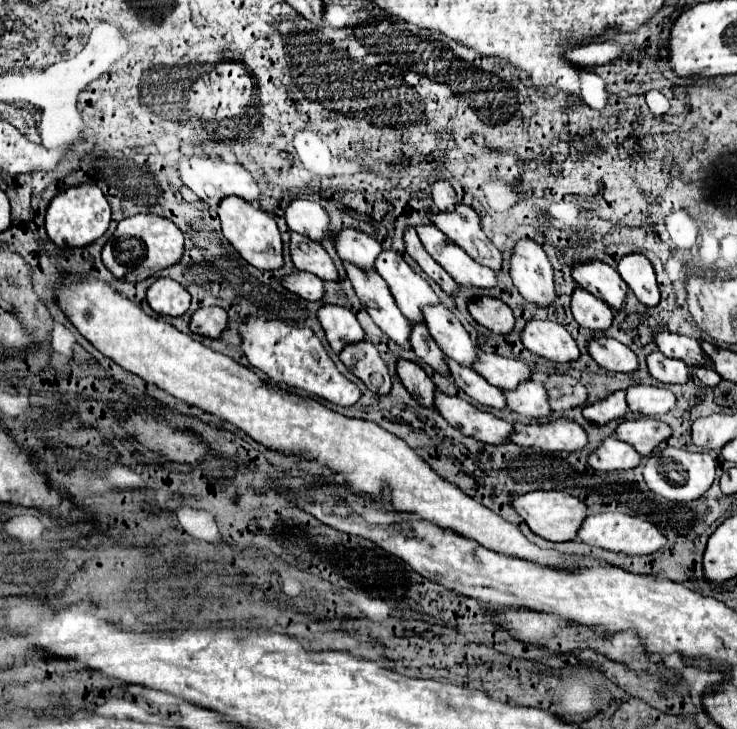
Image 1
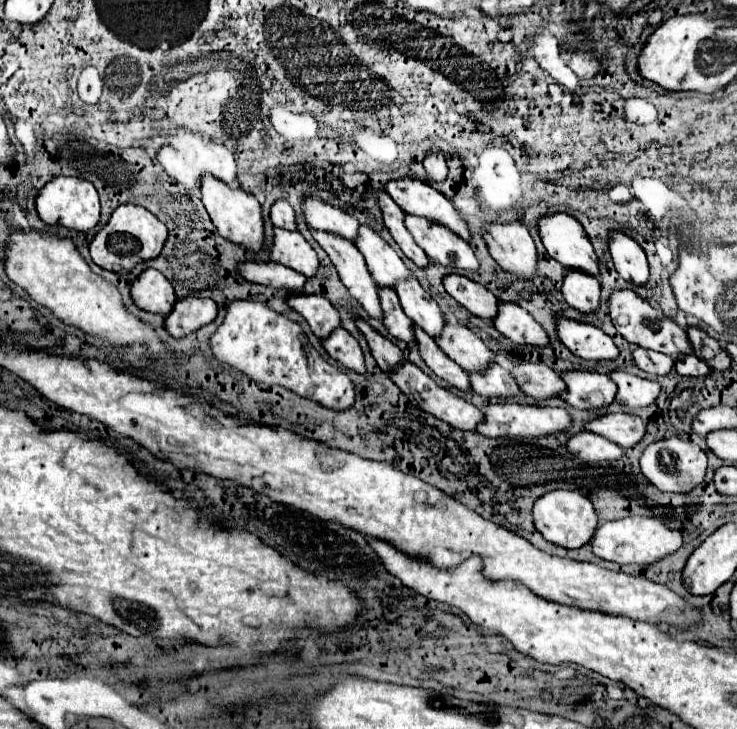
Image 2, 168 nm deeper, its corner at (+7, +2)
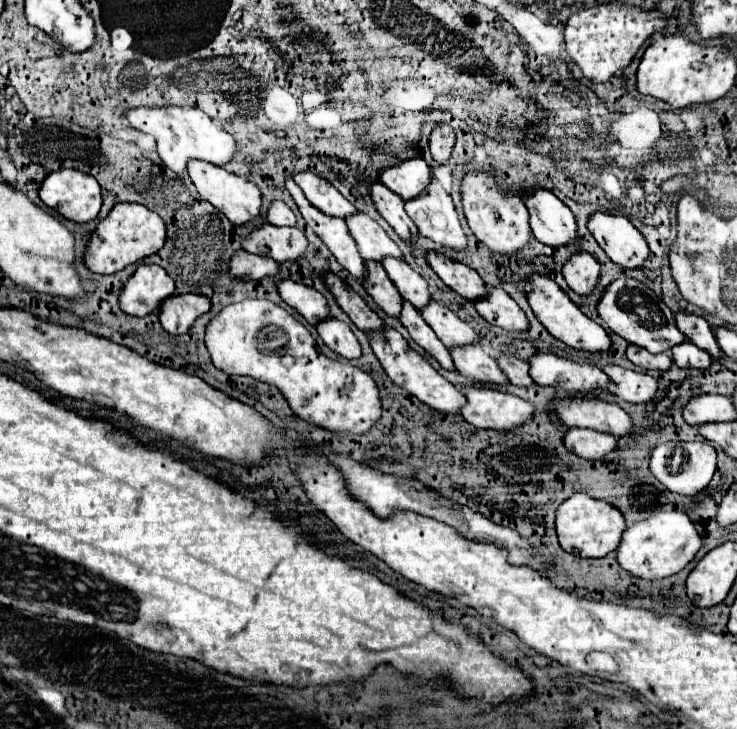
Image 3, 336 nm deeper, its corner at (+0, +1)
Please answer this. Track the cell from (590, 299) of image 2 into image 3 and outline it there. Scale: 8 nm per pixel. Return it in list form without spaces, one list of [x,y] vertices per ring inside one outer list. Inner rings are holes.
[[[578,252],[566,260],[562,274],[576,294],[588,296],[600,282],[600,264],[588,252]]]

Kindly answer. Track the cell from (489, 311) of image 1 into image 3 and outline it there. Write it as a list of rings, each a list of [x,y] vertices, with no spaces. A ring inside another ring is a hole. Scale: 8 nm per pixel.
[[[436,252],[428,254],[428,264],[440,276],[440,280],[446,286],[450,286],[454,292],[458,292],[462,298],[472,300],[472,302],[486,298],[488,290],[486,290],[482,278],[476,274],[476,270],[472,270],[460,262],[448,260]]]

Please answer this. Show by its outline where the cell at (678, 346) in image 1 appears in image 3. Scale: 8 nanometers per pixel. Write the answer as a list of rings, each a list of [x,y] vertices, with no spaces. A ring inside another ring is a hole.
[[[620,276],[618,280],[614,280],[606,288],[606,292],[598,304],[598,314],[608,324],[608,328],[612,332],[616,332],[618,336],[622,336],[630,344],[646,348],[652,354],[670,354],[670,350],[674,346],[688,340],[678,330],[672,310],[646,284],[642,284],[634,278]]]

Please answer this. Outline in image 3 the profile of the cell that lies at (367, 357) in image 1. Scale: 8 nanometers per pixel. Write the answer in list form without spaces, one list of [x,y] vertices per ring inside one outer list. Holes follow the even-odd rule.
[[[328,318],[326,322],[320,322],[316,326],[318,336],[324,340],[324,344],[334,350],[336,354],[340,354],[342,358],[354,360],[360,358],[362,348],[354,336],[354,332],[348,328],[348,324],[336,320],[336,318]]]

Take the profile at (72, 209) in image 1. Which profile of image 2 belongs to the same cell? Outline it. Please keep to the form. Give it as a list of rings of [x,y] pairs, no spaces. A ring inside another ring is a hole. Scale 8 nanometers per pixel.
[[[55,177],[51,179],[37,195],[35,199],[37,205],[37,213],[39,217],[47,223],[47,225],[63,225],[67,229],[75,229],[75,231],[89,231],[97,225],[99,221],[99,213],[101,213],[101,205],[99,205],[99,195],[97,189],[81,179],[81,177]]]

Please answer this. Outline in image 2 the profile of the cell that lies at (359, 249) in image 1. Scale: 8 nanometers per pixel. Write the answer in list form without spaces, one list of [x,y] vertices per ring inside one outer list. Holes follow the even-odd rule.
[[[311,195],[301,199],[301,209],[309,227],[339,233],[349,241],[355,239],[359,221],[355,221],[355,217],[351,217],[349,213],[343,213],[343,209],[335,209],[335,205],[327,205],[325,201],[319,201],[317,197]]]

